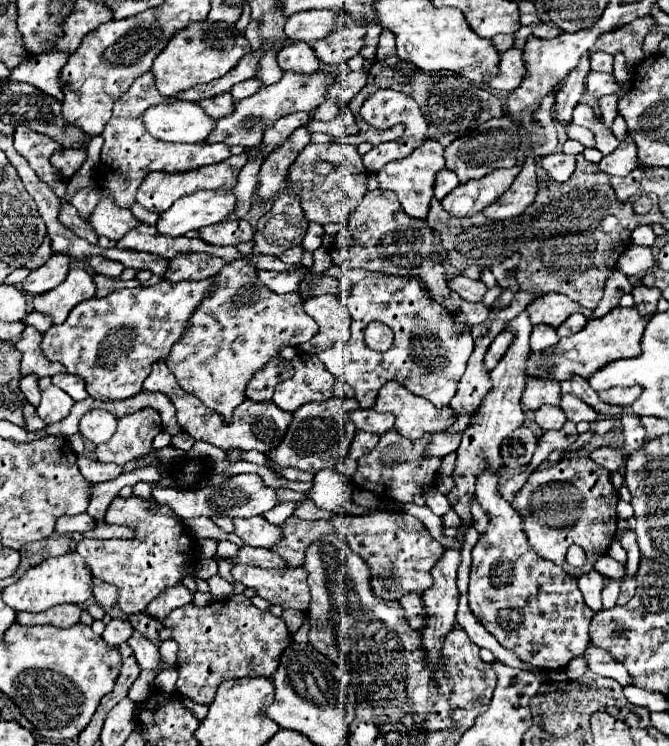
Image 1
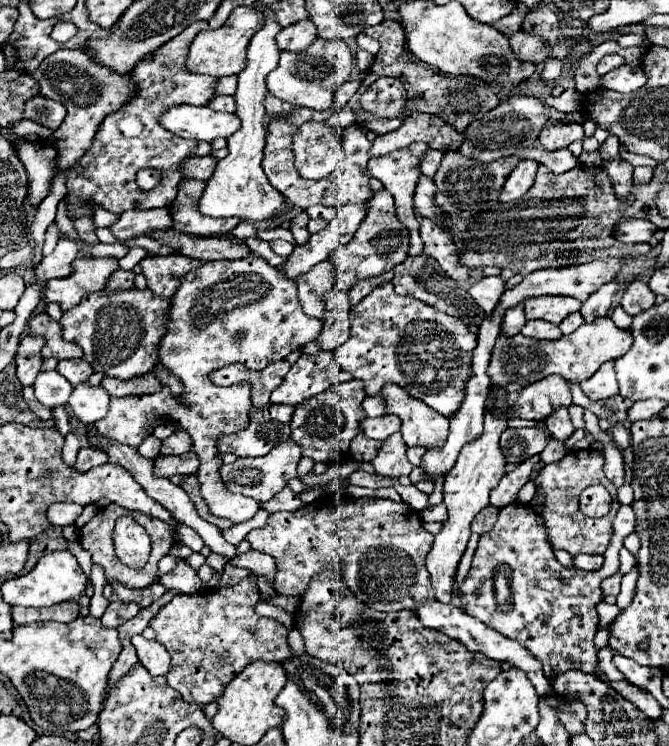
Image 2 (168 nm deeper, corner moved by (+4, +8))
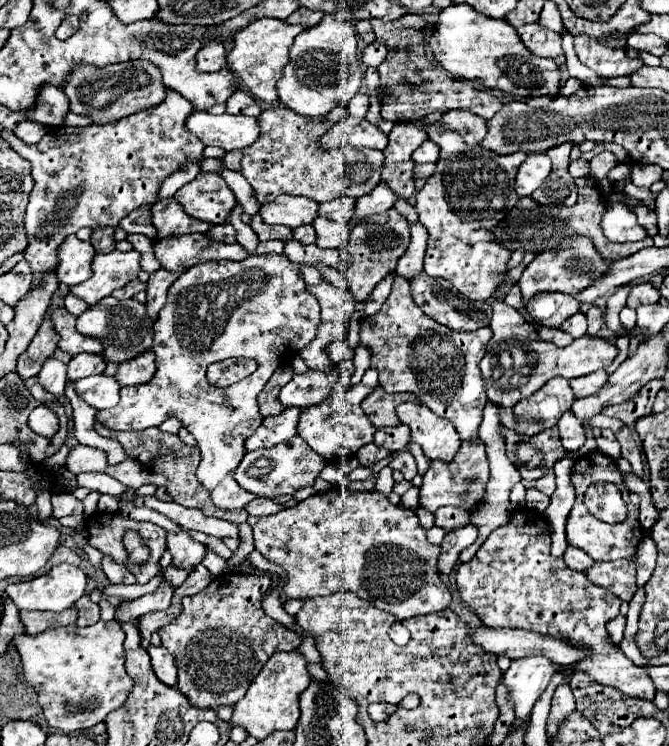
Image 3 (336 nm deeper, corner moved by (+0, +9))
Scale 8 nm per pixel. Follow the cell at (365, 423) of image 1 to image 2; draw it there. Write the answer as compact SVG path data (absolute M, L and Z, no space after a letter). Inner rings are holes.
M391 414L381 416L381 418L365 418L365 420L361 422L363 434L365 434L367 438L379 440L379 442L383 442L383 440L387 440L391 434L399 432L399 426L401 426L399 416L391 416Z

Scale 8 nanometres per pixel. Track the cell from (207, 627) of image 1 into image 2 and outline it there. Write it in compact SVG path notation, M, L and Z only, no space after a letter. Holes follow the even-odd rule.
M243 578L239 584L229 588L217 588L213 592L205 594L191 594L191 596L175 596L153 620L151 628L157 634L157 642L161 642L167 652L171 654L171 670L167 674L167 682L171 688L181 692L185 702L193 702L199 706L205 706L209 702L215 702L227 682L231 682L247 664L255 660L265 662L283 662L291 656L291 648L287 644L287 628L279 624L273 618L263 618L255 614L255 604L259 602L261 594L253 580Z

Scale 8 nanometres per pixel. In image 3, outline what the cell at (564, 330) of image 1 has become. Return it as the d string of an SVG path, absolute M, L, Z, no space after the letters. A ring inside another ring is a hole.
M575 313L575 317L569 317L569 321L565 321L561 325L563 331L567 331L571 337L583 337L587 333L587 317L583 313Z

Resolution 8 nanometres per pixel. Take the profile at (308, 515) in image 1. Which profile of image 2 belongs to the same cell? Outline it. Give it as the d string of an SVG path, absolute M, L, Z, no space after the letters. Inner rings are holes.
M289 486L283 488L275 498L271 498L271 502L259 504L259 508L267 510L269 514L271 514L271 512L279 512L279 510L289 510L289 512L293 512L293 510L299 510L301 506L303 506L303 502L299 500L299 496L295 496L295 494L291 492Z

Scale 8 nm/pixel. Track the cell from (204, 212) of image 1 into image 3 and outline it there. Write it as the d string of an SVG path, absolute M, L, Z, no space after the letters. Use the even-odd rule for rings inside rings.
M279 195L275 201L265 201L259 207L259 217L269 225L285 225L295 229L297 225L313 223L317 217L317 203L307 197Z

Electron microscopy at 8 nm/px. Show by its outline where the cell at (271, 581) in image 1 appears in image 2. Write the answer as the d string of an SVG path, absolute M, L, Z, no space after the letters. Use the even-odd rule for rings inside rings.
M249 550L247 554L241 554L241 556L233 558L231 564L233 564L233 566L239 566L239 568L247 568L247 570L251 570L251 572L255 572L255 574L263 574L263 576L267 576L271 582L273 582L275 572L277 572L273 558L267 556L267 554L255 552L255 550Z

